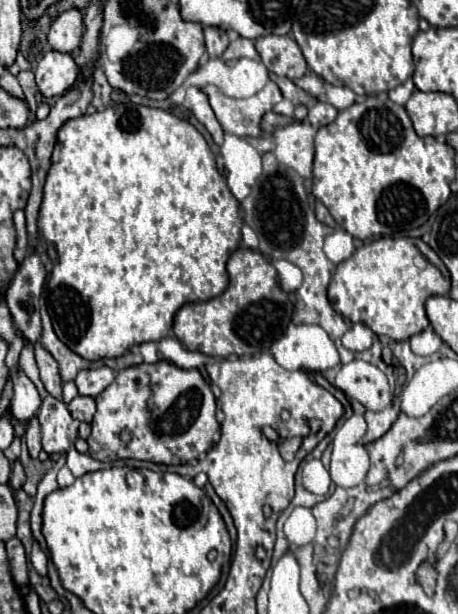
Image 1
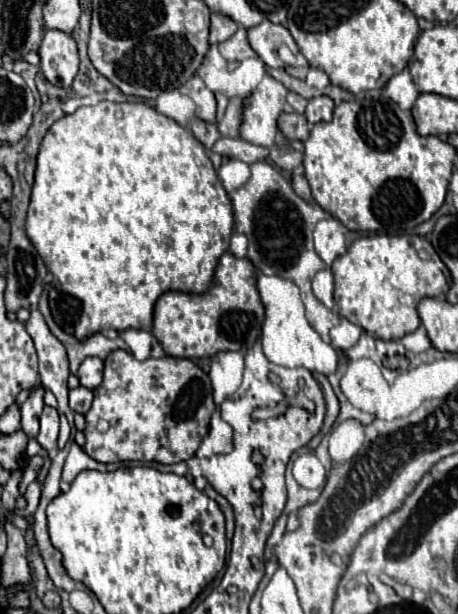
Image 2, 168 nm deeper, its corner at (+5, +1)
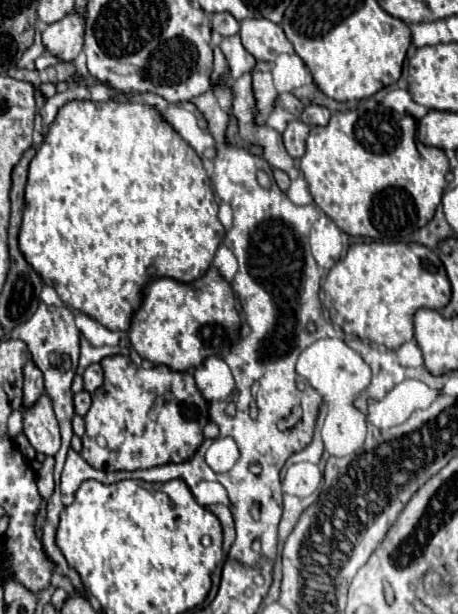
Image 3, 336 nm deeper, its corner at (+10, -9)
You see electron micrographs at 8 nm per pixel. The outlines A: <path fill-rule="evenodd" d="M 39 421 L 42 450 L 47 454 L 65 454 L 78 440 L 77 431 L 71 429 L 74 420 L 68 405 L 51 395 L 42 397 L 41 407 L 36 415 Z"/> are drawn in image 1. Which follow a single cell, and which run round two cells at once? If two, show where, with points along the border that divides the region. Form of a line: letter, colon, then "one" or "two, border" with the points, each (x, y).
A: one

